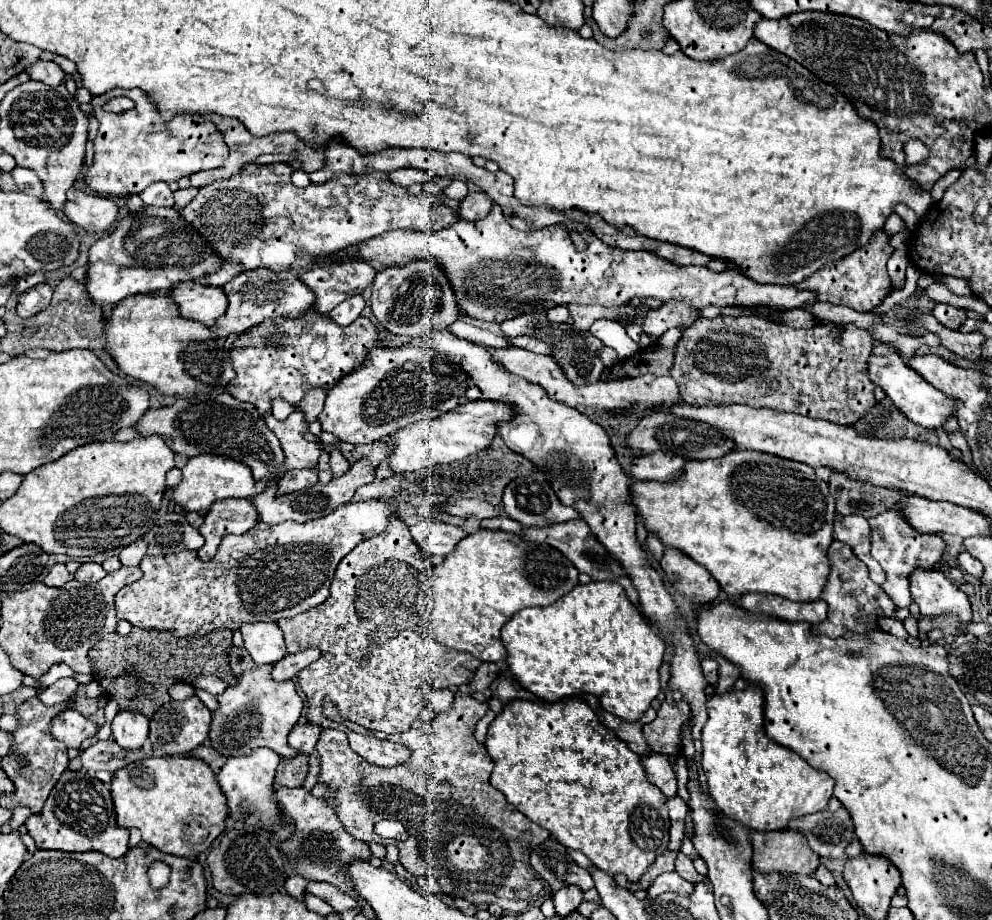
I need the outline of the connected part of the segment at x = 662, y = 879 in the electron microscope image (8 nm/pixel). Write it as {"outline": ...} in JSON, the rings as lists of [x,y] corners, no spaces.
{"outline":[[[668,872],[668,874],[660,874],[656,878],[656,882],[648,888],[648,898],[656,898],[664,892],[678,892],[682,896],[690,896],[692,890],[694,890],[694,886],[690,882],[680,878],[676,872]]]}

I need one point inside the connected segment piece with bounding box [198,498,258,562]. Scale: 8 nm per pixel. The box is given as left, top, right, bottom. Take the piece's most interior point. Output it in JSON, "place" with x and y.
{"place":[232,516]}

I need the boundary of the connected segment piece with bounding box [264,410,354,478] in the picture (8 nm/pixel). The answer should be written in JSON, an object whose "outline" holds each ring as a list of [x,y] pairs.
{"outline":[[[294,410],[286,420],[276,420],[272,414],[266,414],[264,422],[278,436],[282,450],[284,450],[284,462],[278,468],[278,472],[274,474],[274,478],[280,478],[282,474],[286,474],[288,470],[294,470],[294,468],[300,468],[300,470],[316,468],[320,454],[322,452],[330,454],[334,448],[338,448],[348,462],[352,458],[354,445],[350,443],[339,442],[328,446],[328,444],[320,444],[320,442],[306,442],[302,438],[302,432],[308,430],[308,422],[304,420],[304,414],[300,410]]]}

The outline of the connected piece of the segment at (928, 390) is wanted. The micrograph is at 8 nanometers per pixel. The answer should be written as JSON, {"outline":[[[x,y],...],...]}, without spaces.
{"outline":[[[870,354],[868,358],[868,378],[872,384],[880,386],[884,394],[892,400],[892,406],[902,412],[910,422],[920,424],[924,428],[938,428],[944,426],[946,418],[956,412],[956,402],[942,392],[938,392],[934,386],[930,386],[918,372],[914,372],[910,366],[906,366],[900,358],[900,354]]]}

